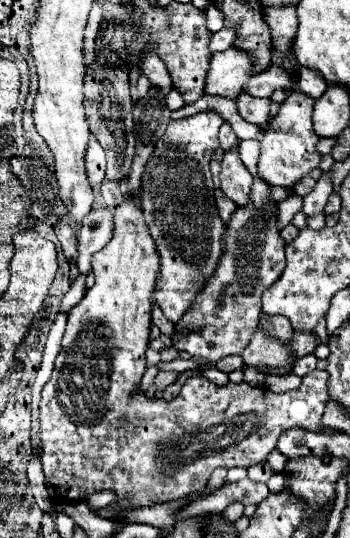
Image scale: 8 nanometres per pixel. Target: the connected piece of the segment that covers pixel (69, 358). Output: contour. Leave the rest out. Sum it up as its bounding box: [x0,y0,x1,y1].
[40,196,328,506]

